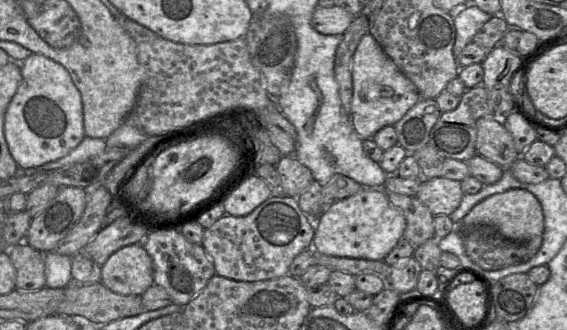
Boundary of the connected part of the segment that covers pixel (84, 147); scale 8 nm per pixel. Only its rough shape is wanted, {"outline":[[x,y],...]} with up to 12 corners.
{"outline":[[85,136],[64,157],[25,169],[25,175],[67,167],[104,152],[106,140]]}

